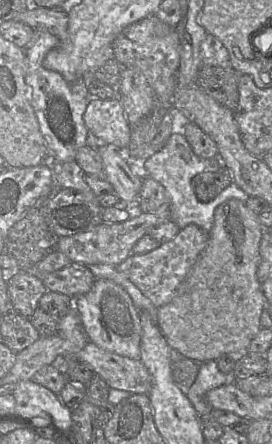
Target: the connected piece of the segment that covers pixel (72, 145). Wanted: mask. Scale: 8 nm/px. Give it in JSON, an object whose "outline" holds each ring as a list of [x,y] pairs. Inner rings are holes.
{"outline":[[[35,31],[33,42],[25,48],[25,82],[29,86],[30,104],[44,137],[51,165],[54,162],[74,161],[77,151],[89,144],[92,138],[83,120],[83,114],[90,99],[84,80],[69,83],[61,74],[47,70],[42,65],[46,54],[56,48],[59,43],[60,39],[55,35],[47,31]]]}

